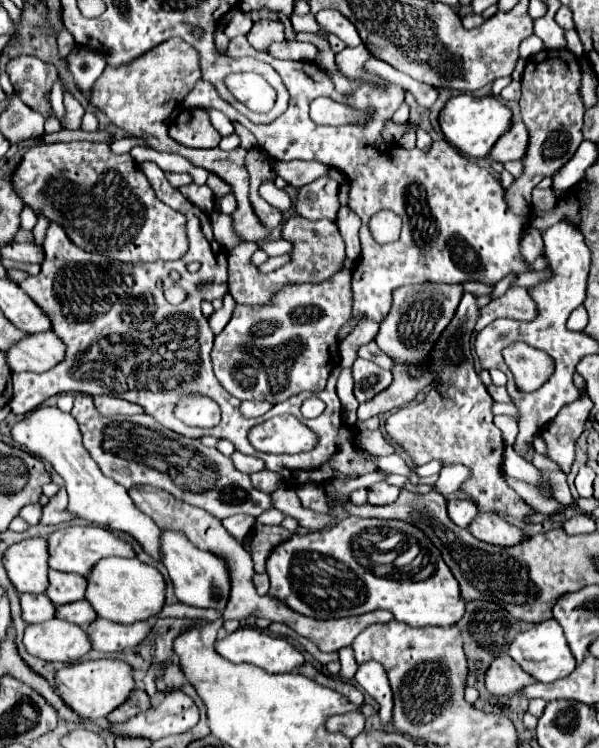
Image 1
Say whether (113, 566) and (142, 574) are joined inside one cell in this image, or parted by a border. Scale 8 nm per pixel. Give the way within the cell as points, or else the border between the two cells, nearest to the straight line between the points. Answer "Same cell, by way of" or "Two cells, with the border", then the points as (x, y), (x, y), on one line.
Same cell, by way of (127, 567)

